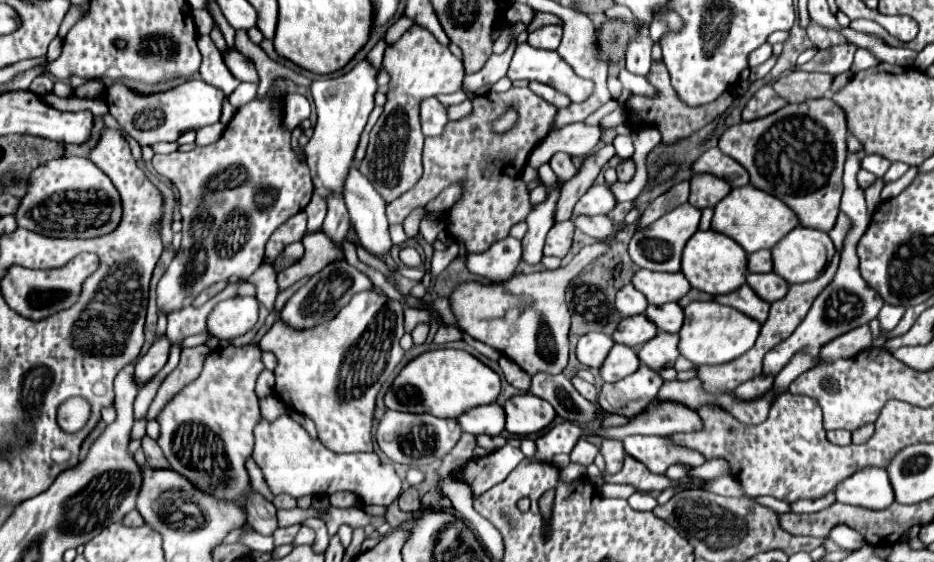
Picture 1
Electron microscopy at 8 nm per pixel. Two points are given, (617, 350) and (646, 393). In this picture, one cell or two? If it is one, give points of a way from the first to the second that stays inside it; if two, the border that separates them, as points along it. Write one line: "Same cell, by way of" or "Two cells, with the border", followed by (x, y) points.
Two cells, with the border (602, 382), (615, 383), (620, 381), (620, 379), (624, 379), (624, 377), (629, 377), (641, 367), (641, 364)

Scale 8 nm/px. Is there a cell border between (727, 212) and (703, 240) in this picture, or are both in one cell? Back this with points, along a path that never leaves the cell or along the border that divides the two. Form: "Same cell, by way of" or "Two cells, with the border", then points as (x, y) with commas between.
Two cells, with the border (711, 228), (718, 233), (722, 233), (722, 235), (726, 235), (726, 237), (731, 237), (747, 254)

